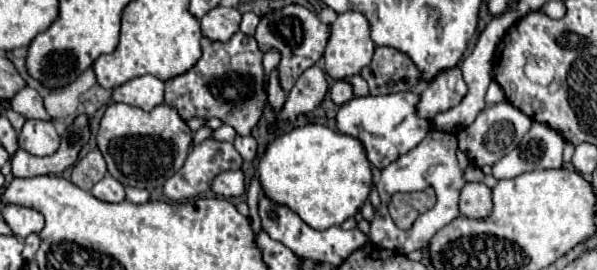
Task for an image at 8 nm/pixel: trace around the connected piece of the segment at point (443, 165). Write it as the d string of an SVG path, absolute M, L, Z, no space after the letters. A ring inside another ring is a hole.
M431 129L427 133L427 137L413 151L399 157L397 161L393 161L389 167L385 167L381 171L381 179L377 181L377 191L379 191L379 197L381 197L381 205L379 205L379 209L375 209L375 217L371 221L371 231L369 231L369 237L377 247L391 249L391 251L395 249L397 253L409 253L409 251L425 249L429 239L439 229L443 229L455 217L459 217L457 201L459 201L459 191L465 185L465 179L463 179L463 173L457 165L455 149L457 149L457 137L453 137L451 133L441 133L437 129ZM425 187L435 189L435 193L437 193L435 207L425 211L421 217L417 217L417 221L413 223L411 229L407 229L407 231L399 229L387 213L387 203L389 203L391 195L395 191L415 191L415 189L425 189Z

